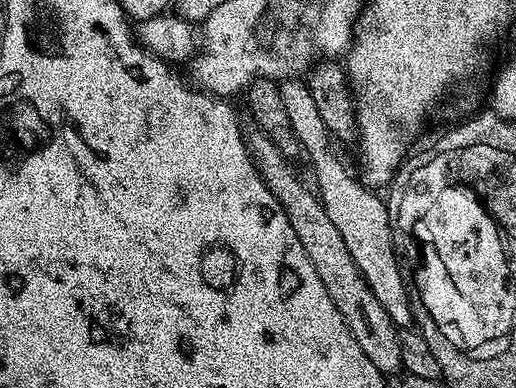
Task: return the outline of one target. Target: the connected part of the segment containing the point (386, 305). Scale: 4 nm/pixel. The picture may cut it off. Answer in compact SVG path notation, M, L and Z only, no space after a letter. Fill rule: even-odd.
M286 79L279 84L279 88L282 105L286 105L286 117L290 117L290 129L294 129L303 154L308 154L320 203L326 209L330 221L334 221L342 241L346 241L346 253L354 257L354 265L358 265L358 273L362 273L366 285L370 285L370 293L374 293L374 297L382 301L382 309L390 313L397 328L411 328L414 323L414 307L410 302L409 284L406 281L404 284L404 275L400 272L399 261L396 260L398 248L392 240L393 216L390 214L390 207L376 196L379 194L373 188L365 185L357 176L356 180L354 176L348 175L343 161L332 152L334 140L318 114L314 97L310 97L307 82Z

